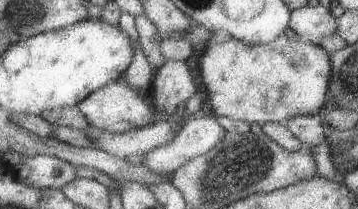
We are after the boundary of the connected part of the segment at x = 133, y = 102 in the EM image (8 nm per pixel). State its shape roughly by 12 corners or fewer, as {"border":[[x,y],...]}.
{"border":[[123,78],[79,109],[91,125],[122,134],[151,125],[152,99]]}

